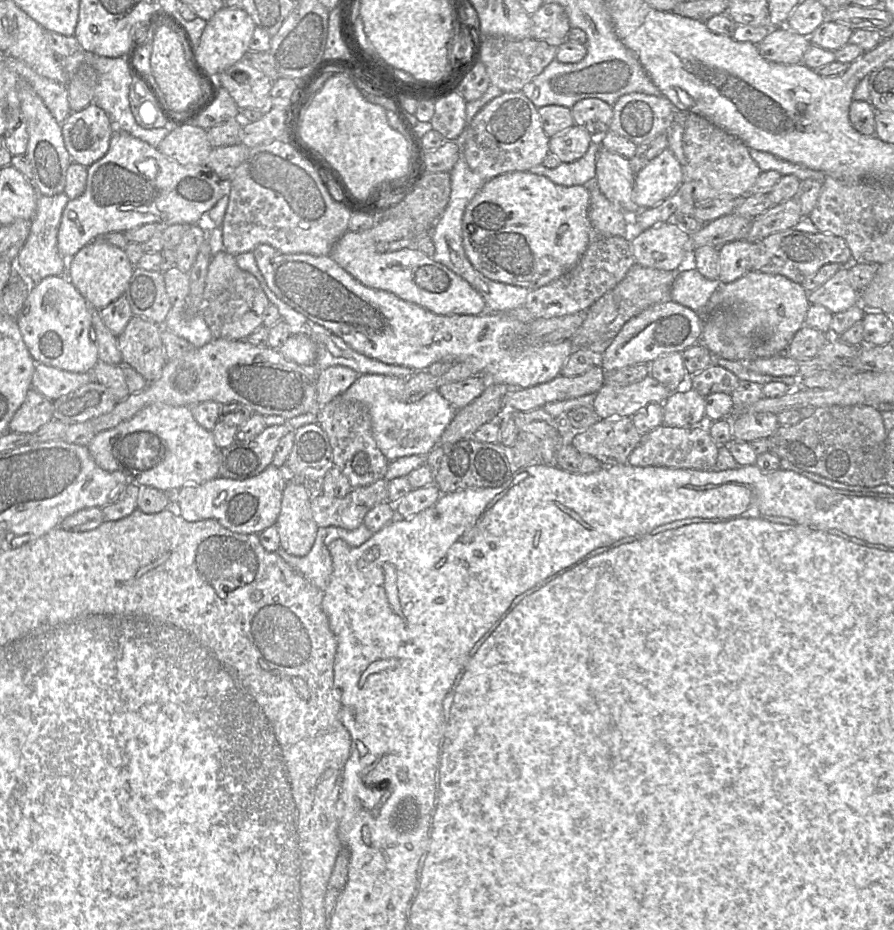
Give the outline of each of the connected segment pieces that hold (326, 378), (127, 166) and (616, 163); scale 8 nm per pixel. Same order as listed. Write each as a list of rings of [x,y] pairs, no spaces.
[[[335,365],[318,373],[316,383],[316,402],[323,406],[345,392],[358,378],[353,369]]]
[[[115,129],[107,153],[88,167],[85,191],[77,198],[70,199],[64,208],[58,231],[59,252],[64,258],[70,259],[103,234],[125,233],[150,223],[194,224],[205,229],[204,219],[208,211],[224,195],[229,196],[229,183],[206,165],[181,165],[148,143]]]
[[[601,146],[597,156],[594,183],[627,215],[637,214],[643,209],[633,200],[635,178],[636,175],[631,169],[629,159]]]

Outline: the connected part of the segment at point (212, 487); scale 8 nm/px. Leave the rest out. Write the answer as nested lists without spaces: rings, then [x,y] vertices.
[[[269,465],[260,474],[246,479],[216,477],[200,484],[188,484],[174,493],[172,506],[187,521],[215,519],[225,528],[241,534],[259,534],[274,525],[281,511],[283,490],[289,480],[294,479],[282,467]]]

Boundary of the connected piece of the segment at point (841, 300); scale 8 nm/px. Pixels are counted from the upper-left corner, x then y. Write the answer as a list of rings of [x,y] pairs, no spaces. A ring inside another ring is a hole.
[[[841,267],[829,280],[808,293],[810,304],[826,307],[832,314],[843,312],[860,303],[860,291],[855,290],[848,276],[848,267]]]

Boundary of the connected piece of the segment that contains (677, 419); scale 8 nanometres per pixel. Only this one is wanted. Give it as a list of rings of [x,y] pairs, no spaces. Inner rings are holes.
[[[690,387],[671,393],[663,403],[663,425],[688,428],[706,424],[706,400]]]

